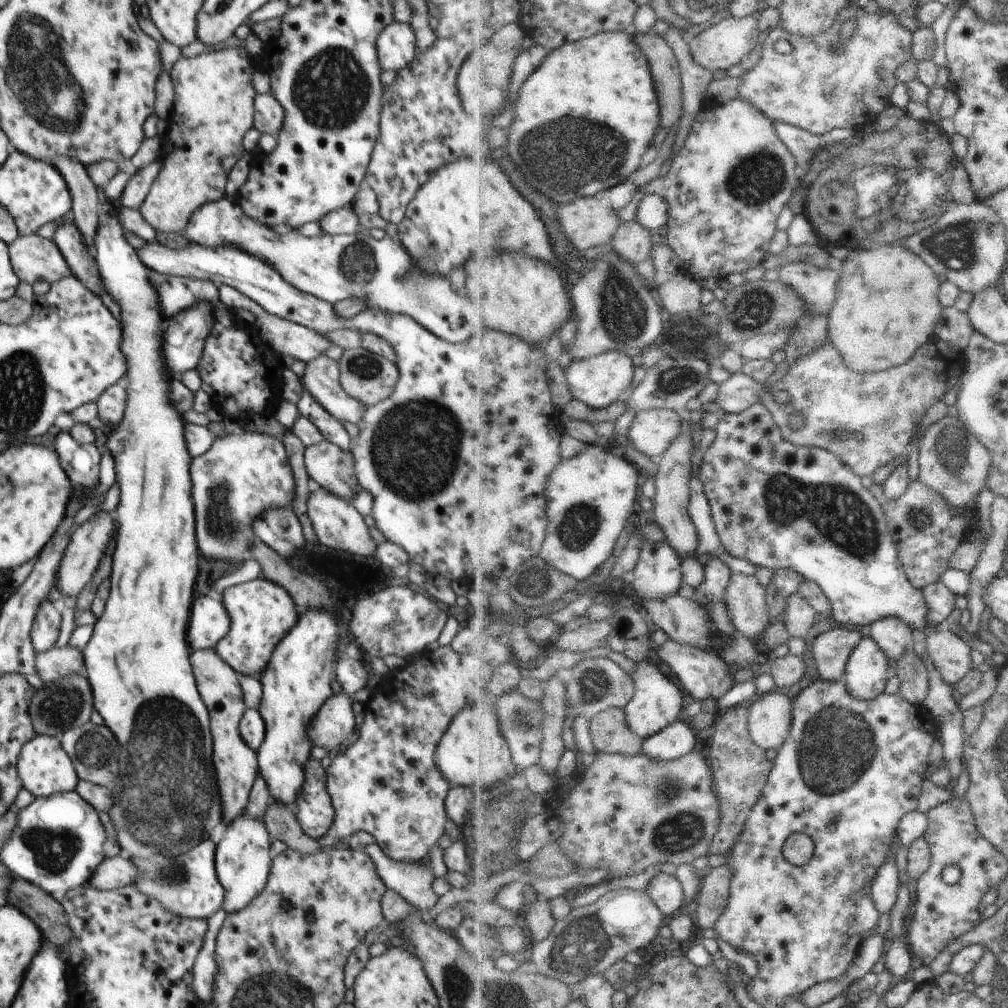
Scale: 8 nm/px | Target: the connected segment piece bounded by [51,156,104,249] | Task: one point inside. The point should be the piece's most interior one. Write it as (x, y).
(86, 210)

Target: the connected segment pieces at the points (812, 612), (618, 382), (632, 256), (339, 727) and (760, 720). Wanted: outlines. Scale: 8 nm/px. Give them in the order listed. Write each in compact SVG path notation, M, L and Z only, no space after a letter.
M798 592L790 598L783 619L787 621L788 632L792 632L792 637L806 638L820 617L819 612Z
M620 350L602 354L596 358L588 358L588 360L578 360L572 363L570 370L567 370L568 380L576 399L582 400L596 410L610 408L625 398L632 389L636 373L637 367L634 366L633 353L620 352Z
M625 221L621 231L613 240L613 250L632 264L642 264L653 258L653 231L640 224L640 221Z
M343 691L328 698L306 729L312 745L328 751L344 747L348 733L359 724L353 705L351 696Z
M776 690L756 700L749 718L753 739L767 750L781 749L794 724L794 704L785 690Z

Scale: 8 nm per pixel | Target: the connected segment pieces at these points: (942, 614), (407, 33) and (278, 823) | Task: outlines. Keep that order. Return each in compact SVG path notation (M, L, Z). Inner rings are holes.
M941 580L929 584L928 587L922 589L922 592L929 606L928 614L926 614L928 626L937 628L945 625L946 618L956 608L956 595L950 592L950 589Z
M392 21L376 40L378 60L384 71L402 70L416 58L417 40L410 24Z
M272 800L266 808L264 823L272 840L282 840L288 849L307 855L316 854L322 848L318 839L313 839L302 830L294 807L287 807Z

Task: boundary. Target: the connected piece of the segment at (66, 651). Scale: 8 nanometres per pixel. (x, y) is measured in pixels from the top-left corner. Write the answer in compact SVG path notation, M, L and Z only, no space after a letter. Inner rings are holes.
M70 645L36 653L36 672L45 684L64 676L68 678L72 674L80 674L82 664L84 665L83 652Z

